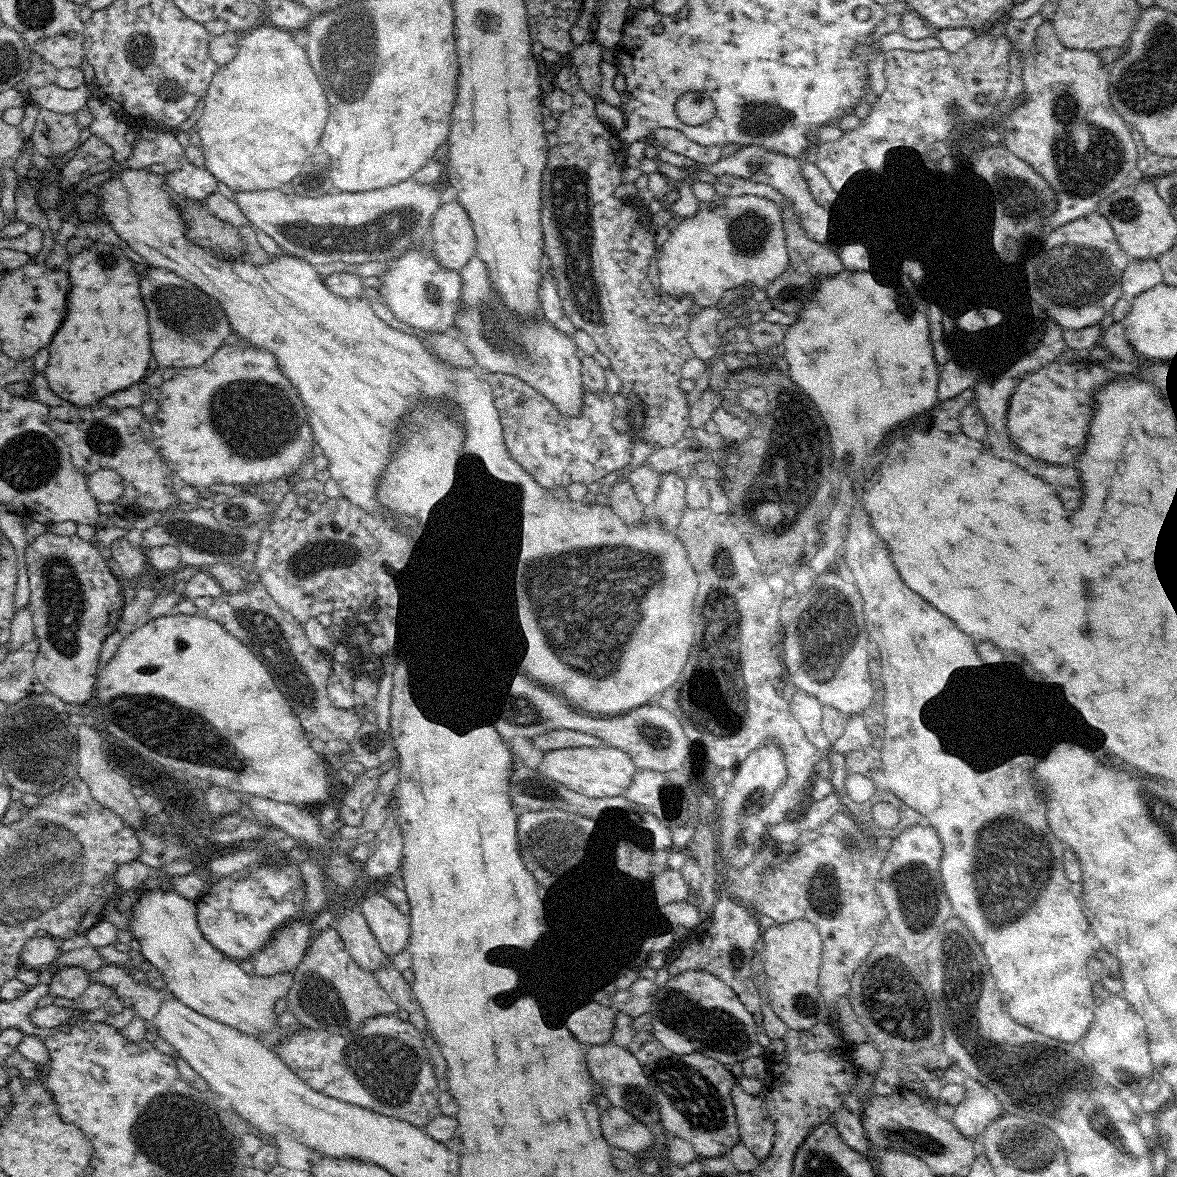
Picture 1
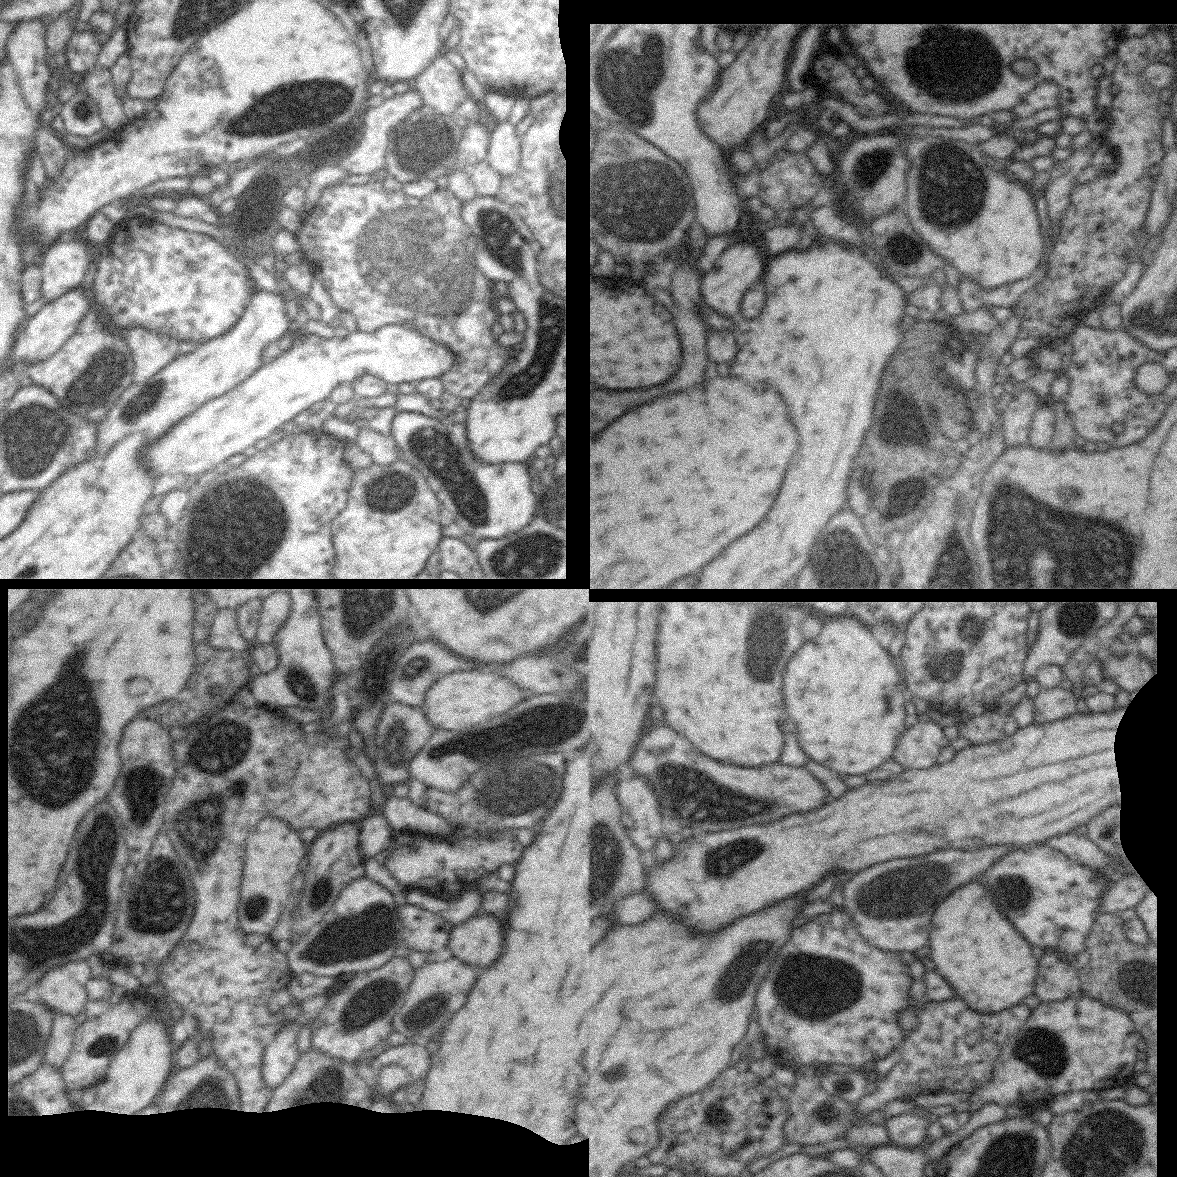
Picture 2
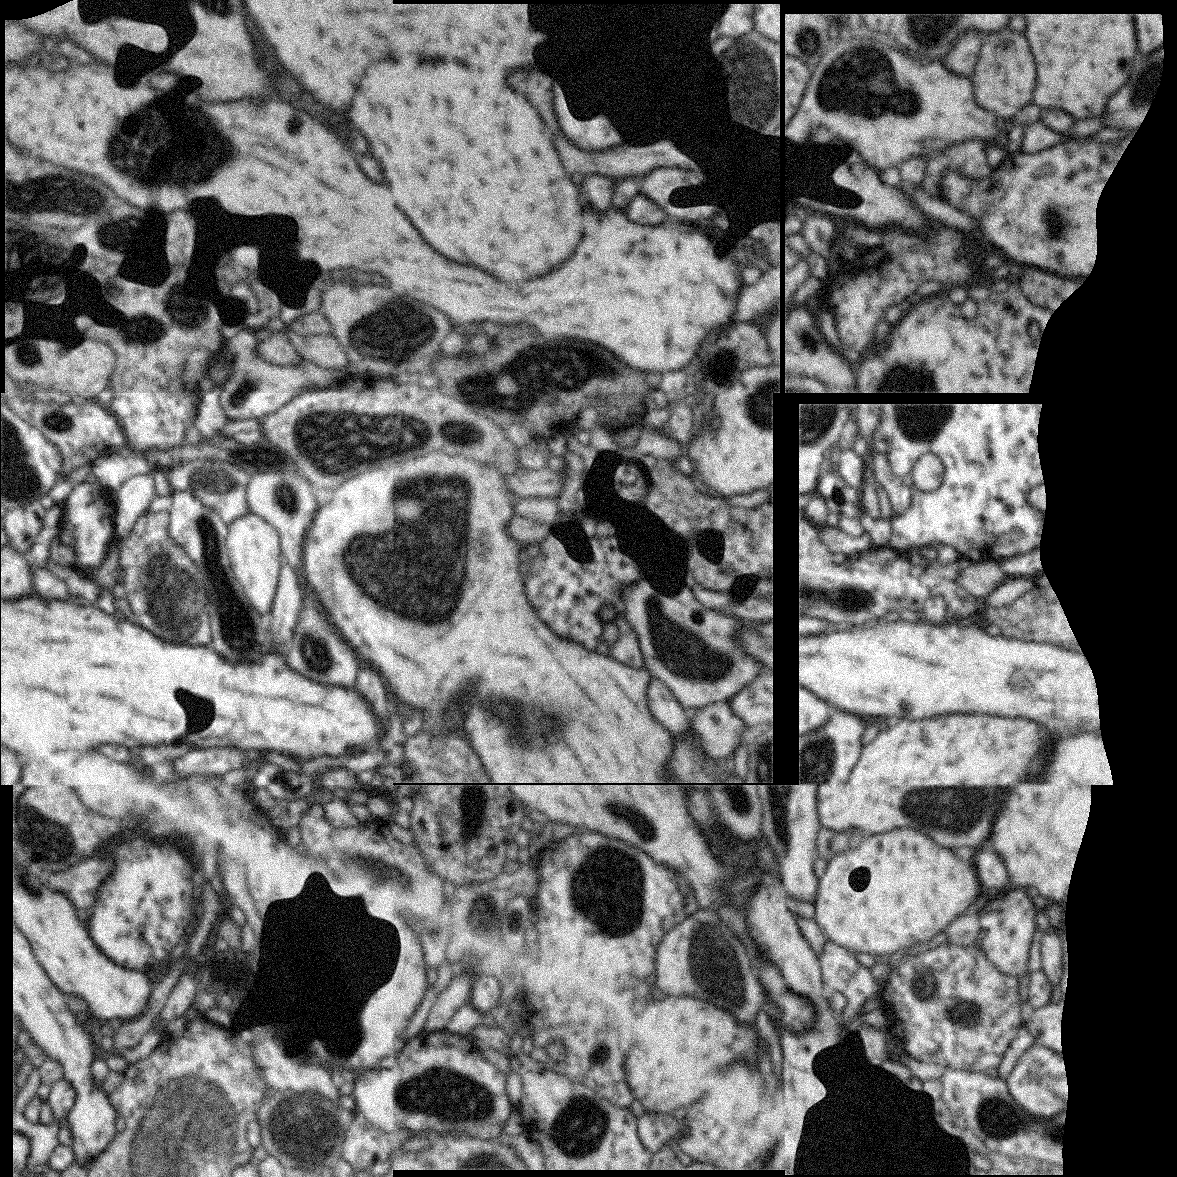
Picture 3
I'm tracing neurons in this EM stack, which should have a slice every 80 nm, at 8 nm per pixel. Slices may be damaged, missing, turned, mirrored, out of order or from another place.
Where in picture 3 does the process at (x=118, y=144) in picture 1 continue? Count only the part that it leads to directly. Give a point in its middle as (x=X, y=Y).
(x=985, y=1104)

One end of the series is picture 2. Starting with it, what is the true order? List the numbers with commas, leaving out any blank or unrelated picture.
2, 3, 1

